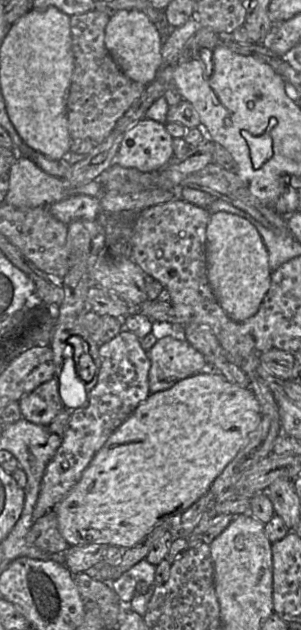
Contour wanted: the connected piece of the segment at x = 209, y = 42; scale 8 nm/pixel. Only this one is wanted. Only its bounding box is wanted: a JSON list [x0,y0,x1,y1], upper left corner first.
[177,28,220,77]

